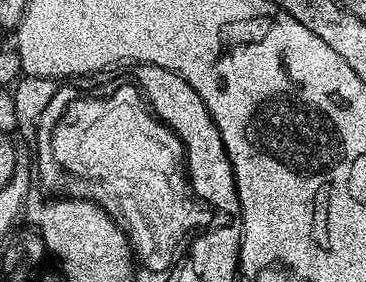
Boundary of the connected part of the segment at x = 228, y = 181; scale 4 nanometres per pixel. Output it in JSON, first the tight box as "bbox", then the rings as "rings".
{"bbox":[140,64,237,212],"rings":[[[148,64],[140,65],[140,71],[144,78],[149,79],[149,91],[151,92],[151,104],[155,104],[158,112],[169,120],[179,135],[185,138],[189,150],[195,156],[205,154],[205,170],[203,166],[203,174],[209,178],[217,178],[217,200],[215,198],[215,206],[218,211],[228,212],[237,206],[237,181],[233,175],[233,165],[225,151],[223,140],[219,136],[219,130],[215,124],[213,117],[207,112],[207,108],[203,104],[203,100],[199,100],[199,92],[195,92],[195,88],[191,88],[191,84],[187,84],[187,80],[183,80],[183,76],[179,76],[175,72],[171,72],[167,68],[159,68]]]}

